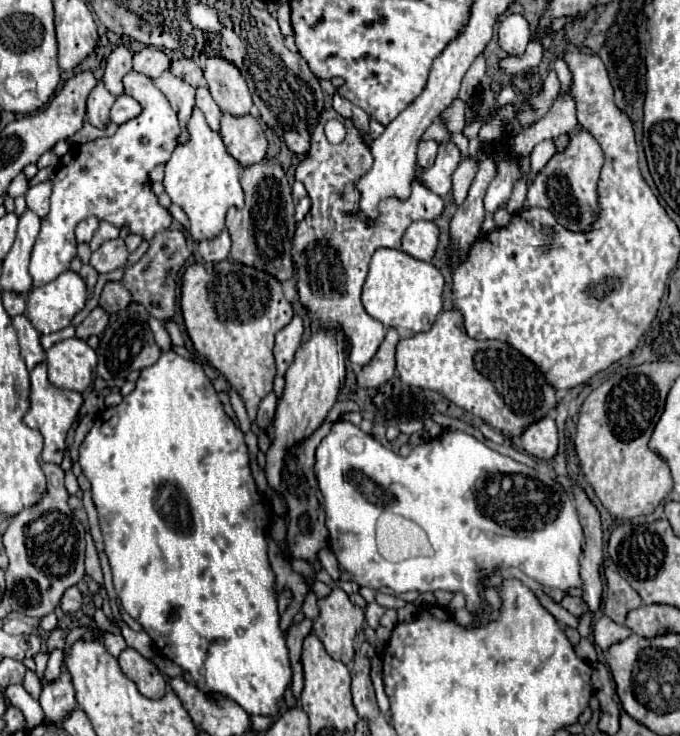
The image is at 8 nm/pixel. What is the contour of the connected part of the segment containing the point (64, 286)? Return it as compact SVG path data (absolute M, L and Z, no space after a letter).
M67 270L61 276L57 276L53 282L49 282L41 288L33 288L29 292L29 296L27 296L27 318L39 334L59 332L63 328L67 328L71 324L71 320L75 318L75 314L85 308L85 302L87 302L87 296L85 296L83 280L75 272Z

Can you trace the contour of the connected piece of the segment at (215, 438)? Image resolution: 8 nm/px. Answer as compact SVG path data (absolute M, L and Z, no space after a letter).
M163 352L161 358L151 366L151 368L145 368L137 380L137 386L135 390L123 398L123 402L111 410L105 410L93 424L93 428L89 430L87 438L83 440L83 444L79 446L79 464L81 464L81 470L83 474L87 476L87 480L91 482L91 492L93 492L93 502L97 506L97 512L99 512L99 524L101 524L101 532L103 532L103 542L105 542L105 552L107 552L107 558L109 558L109 564L111 564L111 570L113 570L113 584L121 584L121 590L117 592L119 600L121 600L121 606L125 608L125 612L143 626L143 630L151 636L151 640L155 642L155 646L169 658L173 660L175 664L179 664L185 672L191 674L191 678L195 680L197 688L205 694L211 694L211 696L223 696L223 698L229 698L233 702L237 702L247 714L255 716L275 716L279 712L279 700L283 698L285 690L291 686L291 676L293 676L293 670L291 670L291 662L289 662L289 650L287 650L287 644L285 644L285 634L283 630L279 628L279 610L277 610L277 592L275 592L275 572L271 570L271 564L269 564L269 556L267 556L267 534L265 534L265 522L267 522L267 512L269 508L261 502L261 496L257 492L257 486L255 486L255 480L251 476L251 468L249 468L249 452L247 452L247 446L243 442L243 432L237 428L237 424L225 414L221 402L219 402L219 396L213 388L213 384L209 382L209 378L205 376L203 368L183 356L179 356L177 352Z

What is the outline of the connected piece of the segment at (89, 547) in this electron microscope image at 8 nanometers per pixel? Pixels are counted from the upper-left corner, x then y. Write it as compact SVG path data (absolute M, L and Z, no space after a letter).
M87 532L84 536L86 542L85 549L85 571L86 573L99 584L103 586L103 573L100 565L100 559L97 549L94 545L92 536Z

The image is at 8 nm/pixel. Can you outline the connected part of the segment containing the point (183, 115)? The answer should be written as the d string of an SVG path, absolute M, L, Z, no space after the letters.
M167 70L159 78L155 78L153 84L167 96L169 104L173 106L173 110L179 116L181 134L177 136L177 144L189 142L187 122L189 122L189 118L193 114L193 108L195 108L195 88L191 88L189 84L183 84L183 80L171 76L171 72L167 72Z

